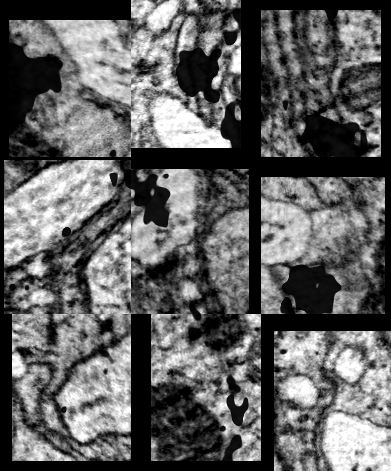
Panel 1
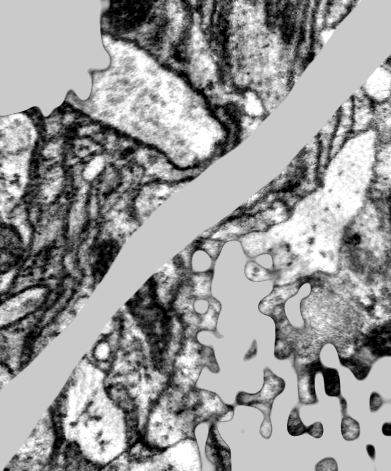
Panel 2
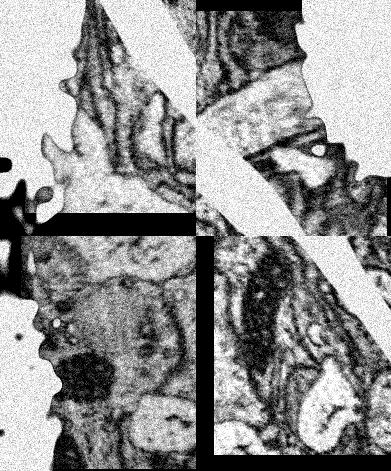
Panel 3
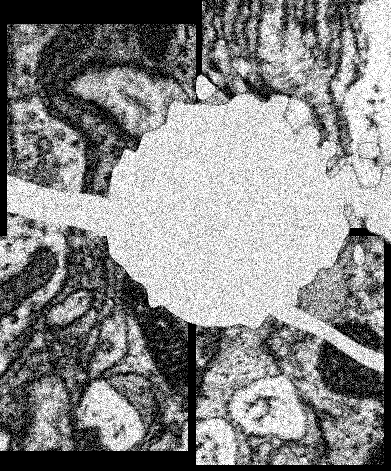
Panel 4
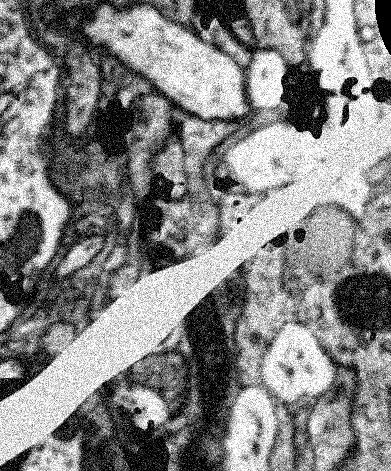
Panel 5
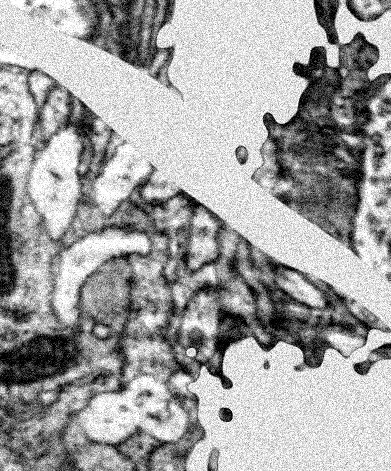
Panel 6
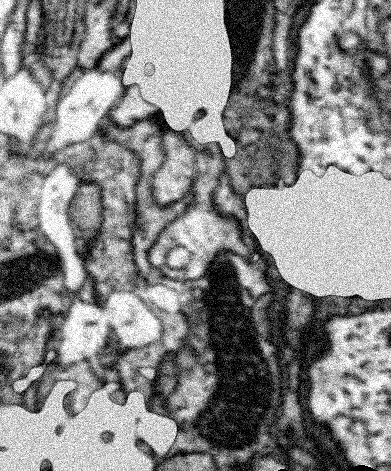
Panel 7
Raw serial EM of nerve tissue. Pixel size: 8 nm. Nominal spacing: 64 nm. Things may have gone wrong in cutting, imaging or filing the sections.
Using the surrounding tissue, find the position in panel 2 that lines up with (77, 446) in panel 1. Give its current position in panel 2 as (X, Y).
(188, 170)

